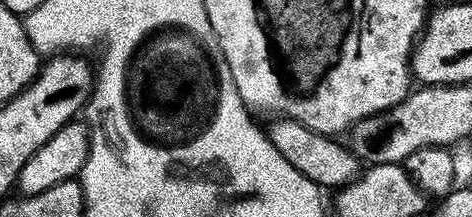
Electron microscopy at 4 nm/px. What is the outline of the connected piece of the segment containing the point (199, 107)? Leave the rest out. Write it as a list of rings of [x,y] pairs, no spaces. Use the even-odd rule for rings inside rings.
[[[160,20],[160,24],[152,24],[152,28],[148,28],[148,32],[144,32],[144,36],[140,36],[140,40],[136,40],[136,44],[132,44],[132,48],[128,48],[128,56],[124,56],[124,72],[120,72],[120,104],[124,104],[124,120],[128,122],[138,122],[142,120],[146,124],[146,142],[150,148],[156,148],[156,152],[173,153],[184,150],[184,136],[192,134],[196,138],[202,138],[207,135],[210,130],[210,122],[216,120],[216,113],[220,108],[225,107],[227,103],[226,92],[223,88],[224,82],[218,78],[219,63],[212,56],[212,51],[200,39],[200,33],[194,34],[192,30],[187,30],[186,26],[180,26],[180,20],[175,22],[172,20]]]

